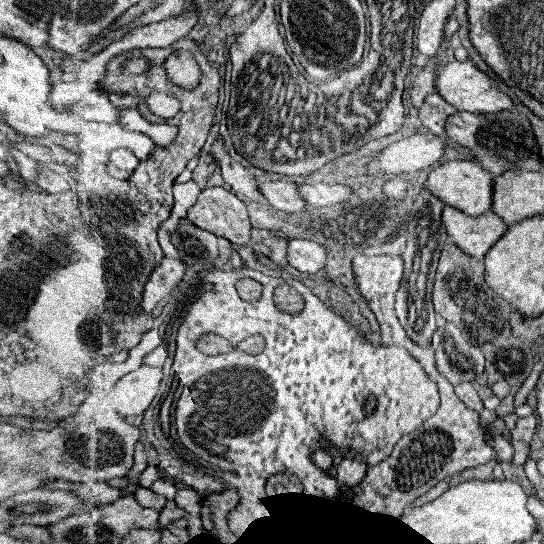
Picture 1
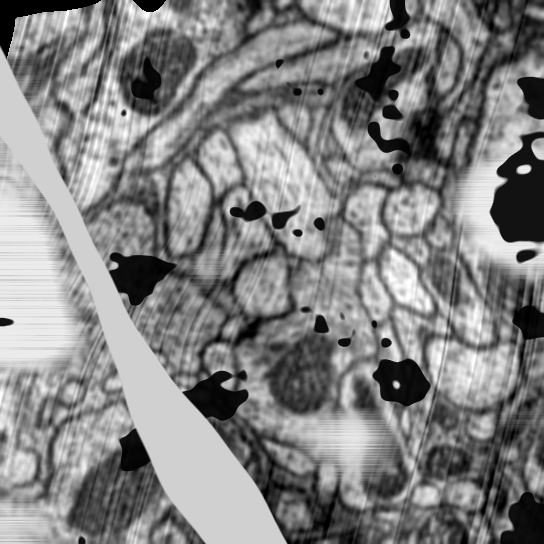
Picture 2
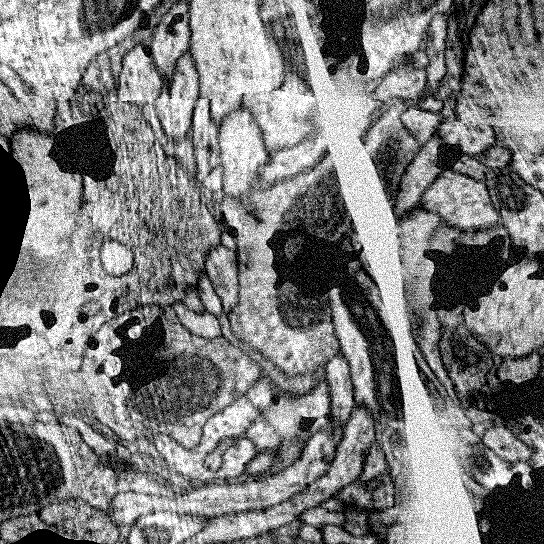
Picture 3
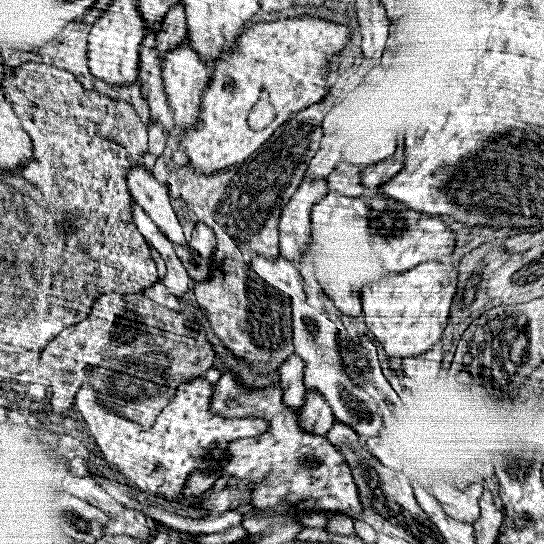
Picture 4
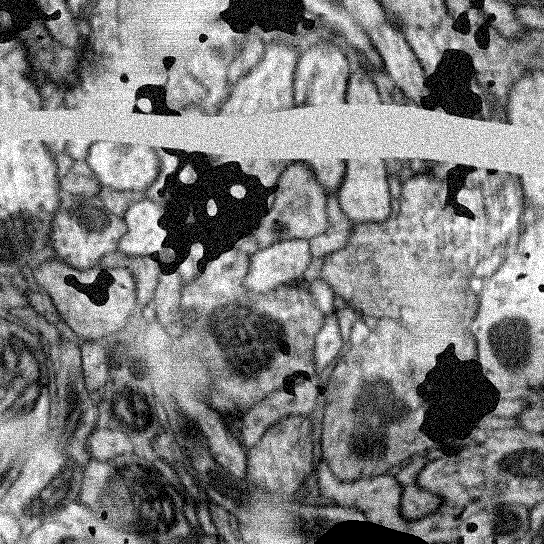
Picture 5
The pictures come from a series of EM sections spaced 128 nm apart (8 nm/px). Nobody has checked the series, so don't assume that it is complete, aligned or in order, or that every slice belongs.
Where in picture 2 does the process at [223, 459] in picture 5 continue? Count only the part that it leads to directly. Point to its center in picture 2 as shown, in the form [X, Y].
[376, 472]

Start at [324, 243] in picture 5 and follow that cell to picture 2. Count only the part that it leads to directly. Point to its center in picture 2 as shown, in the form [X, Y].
[207, 260]

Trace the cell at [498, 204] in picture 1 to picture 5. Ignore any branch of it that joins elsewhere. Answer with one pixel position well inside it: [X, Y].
[86, 228]

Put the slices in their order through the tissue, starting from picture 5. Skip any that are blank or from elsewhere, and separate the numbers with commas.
5, 2, 3, 4, 1

